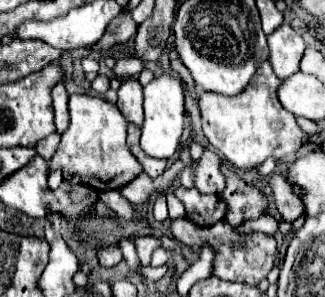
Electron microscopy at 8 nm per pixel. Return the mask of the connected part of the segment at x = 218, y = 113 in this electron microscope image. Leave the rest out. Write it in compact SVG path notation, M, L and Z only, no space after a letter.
M264 62L256 76L252 78L252 84L236 96L216 96L214 92L202 92L200 94L200 112L202 112L202 128L208 138L208 142L218 148L232 166L238 170L252 170L254 166L260 166L266 158L280 160L290 152L296 152L306 142L304 130L298 126L296 116L282 108L278 100L278 86L282 82L272 72L270 64Z

